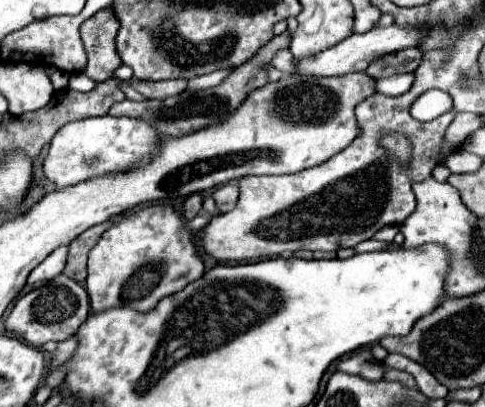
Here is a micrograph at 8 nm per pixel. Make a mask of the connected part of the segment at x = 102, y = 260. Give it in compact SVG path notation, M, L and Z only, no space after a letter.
M151 205L139 211L133 211L131 215L115 215L111 217L113 225L103 233L95 249L89 253L89 277L87 277L87 293L91 299L91 309L109 309L109 307L135 307L139 311L153 309L159 299L181 291L187 283L199 279L205 271L203 257L197 251L195 245L195 233L187 231L187 219L175 211L171 205Z

